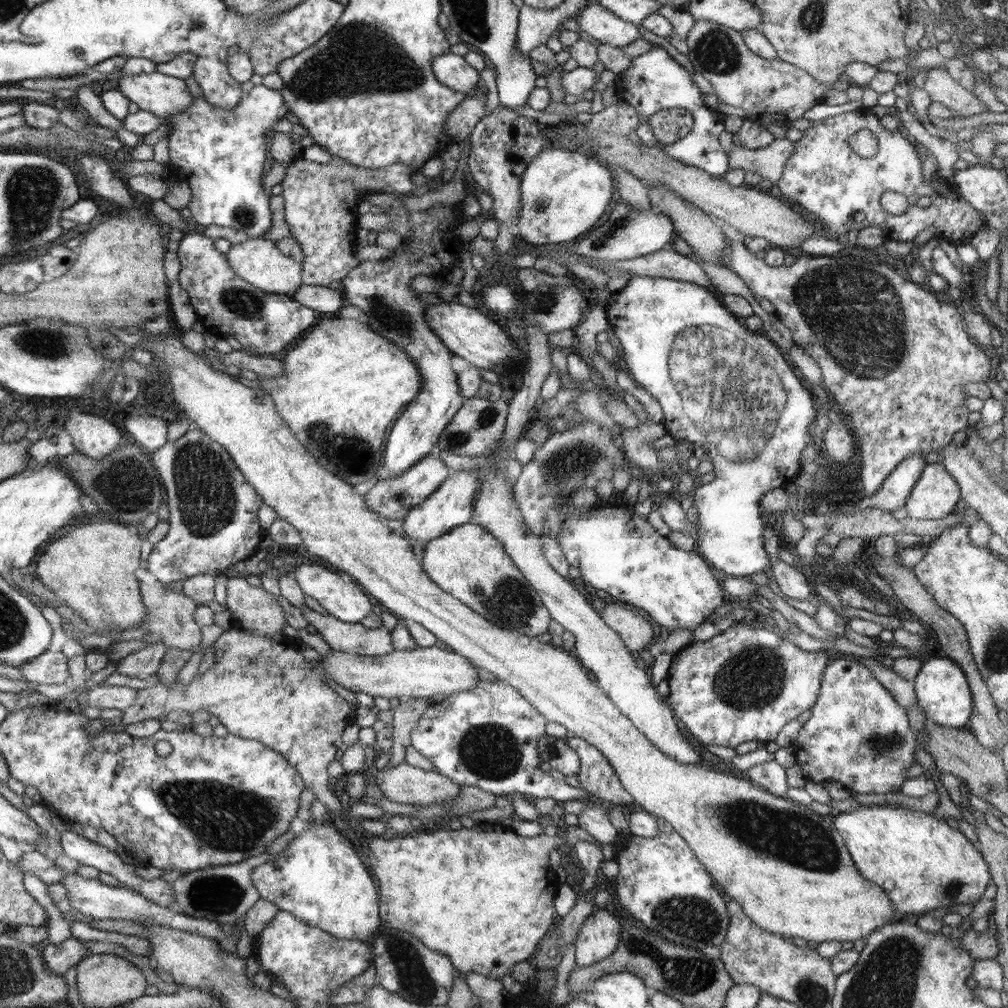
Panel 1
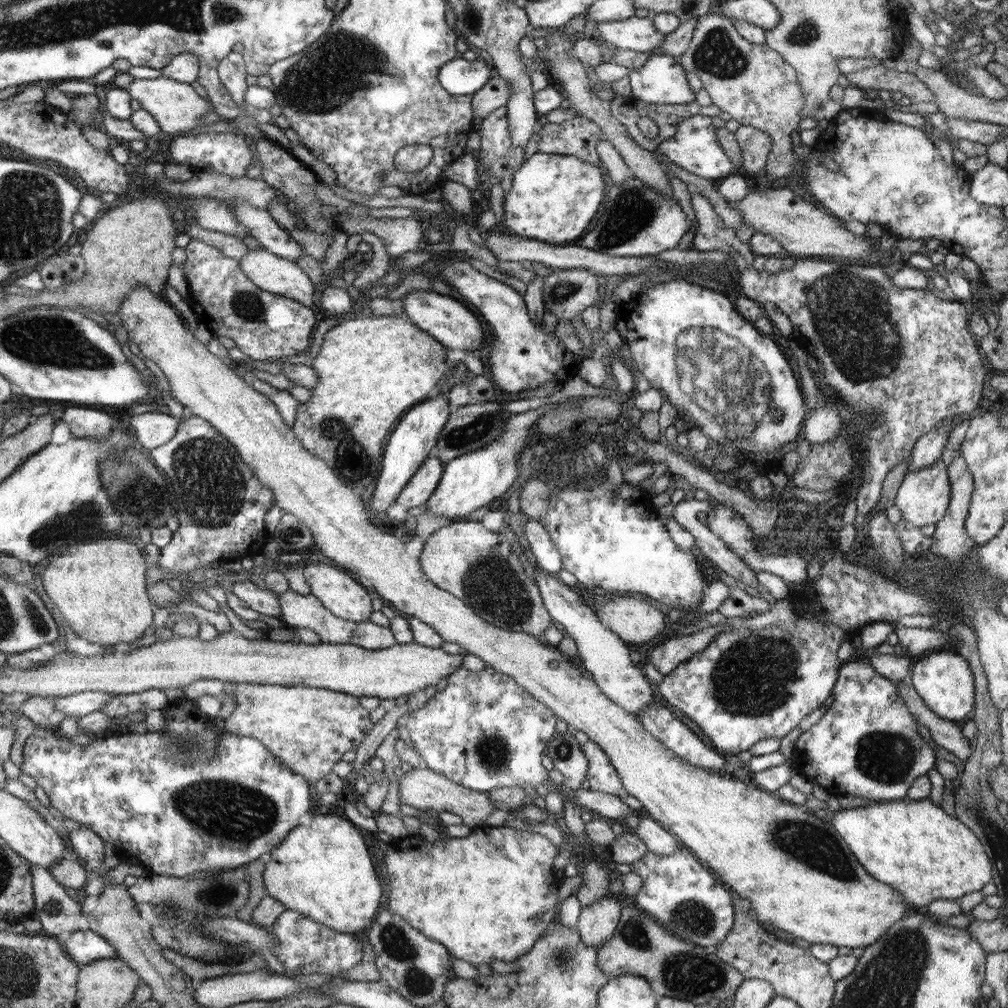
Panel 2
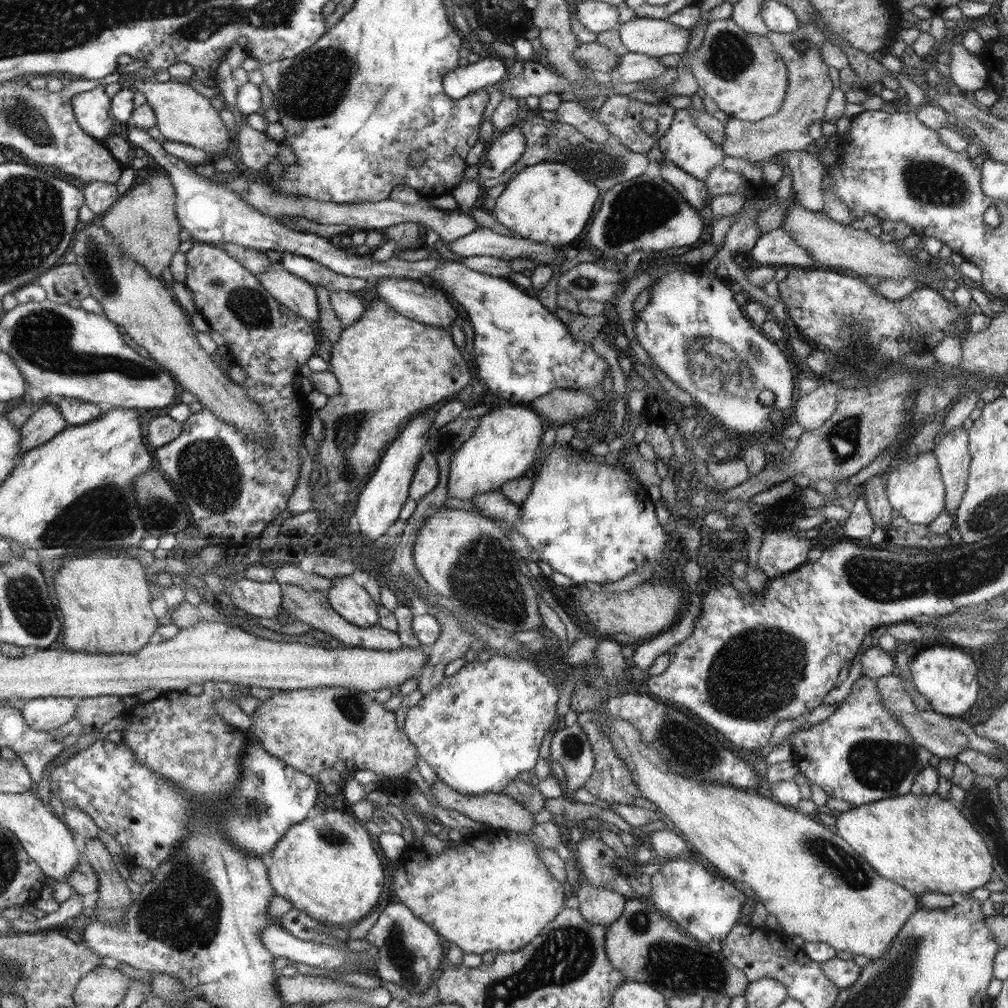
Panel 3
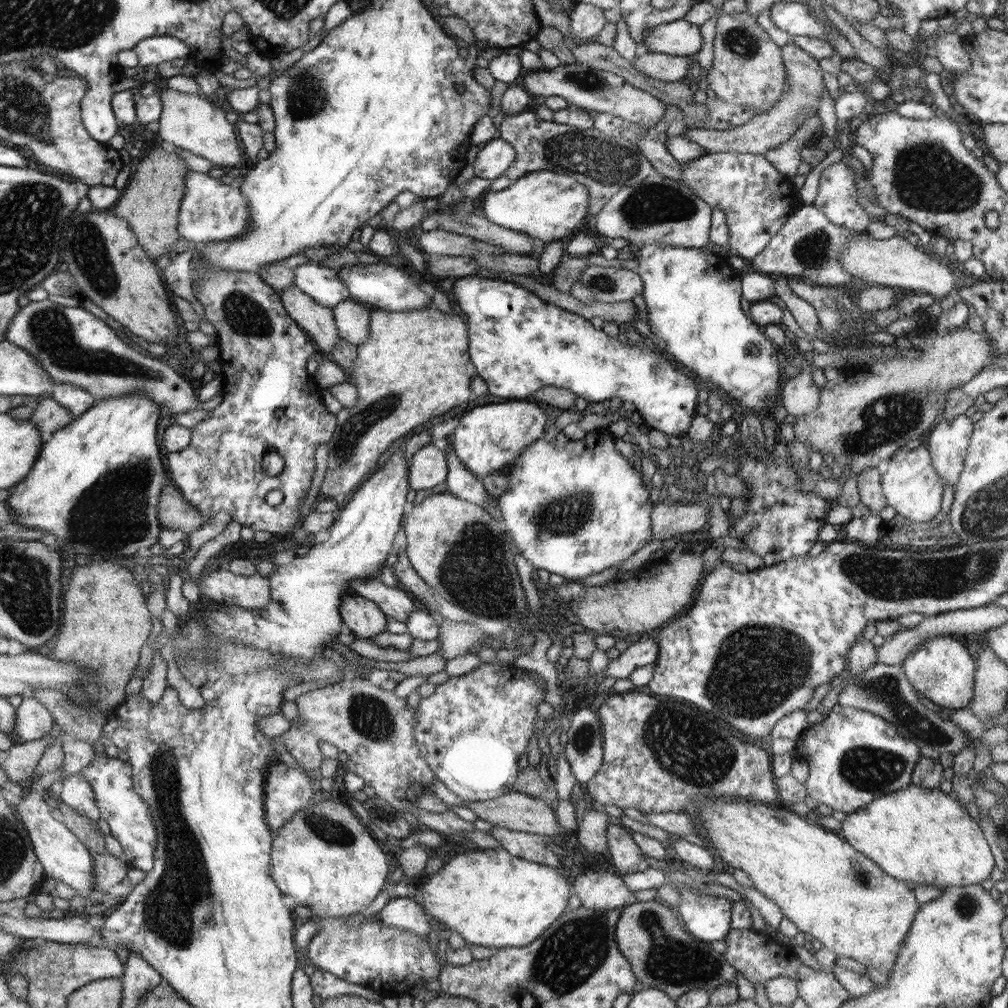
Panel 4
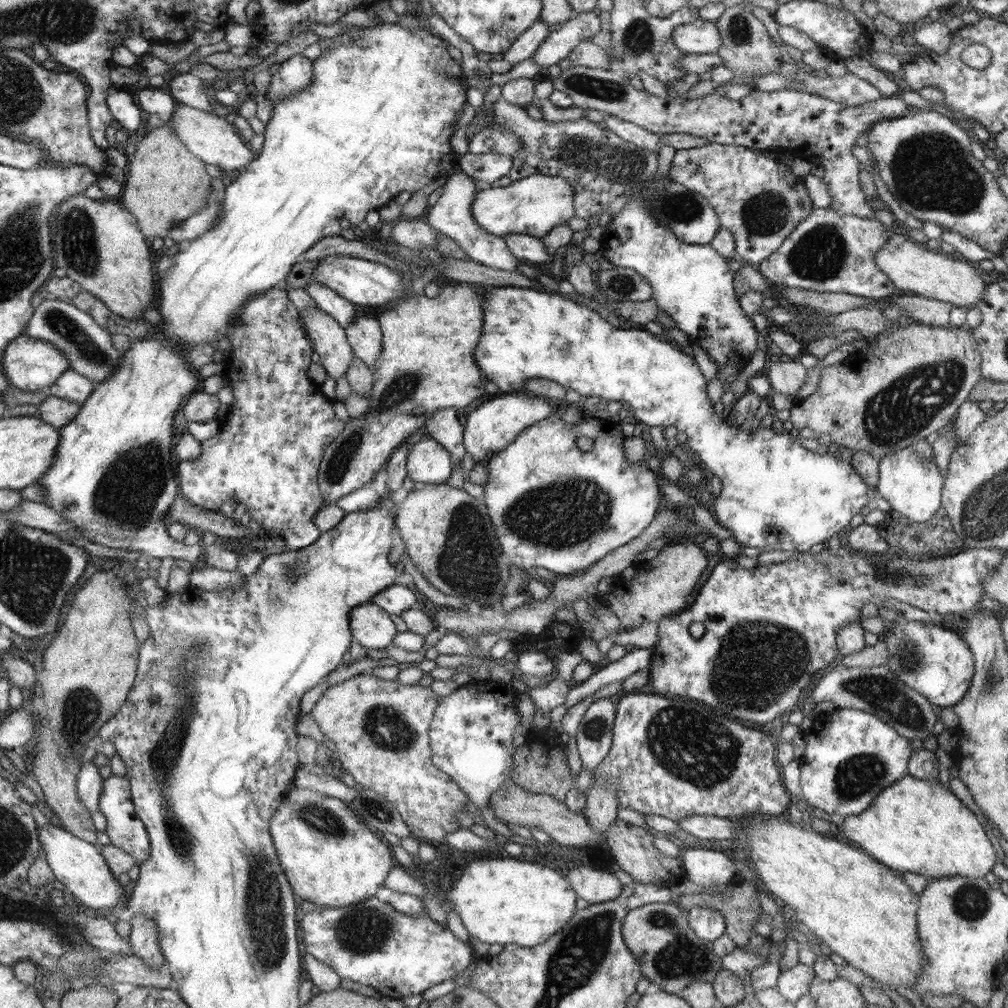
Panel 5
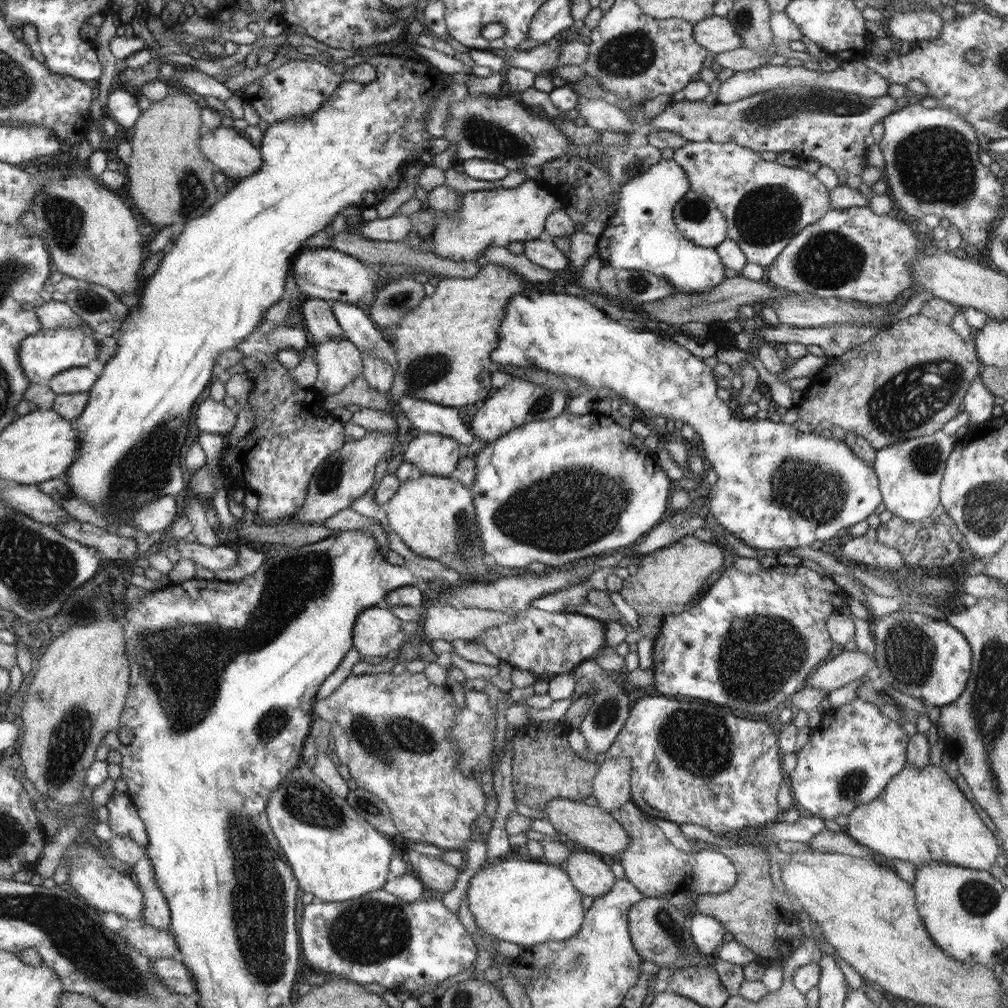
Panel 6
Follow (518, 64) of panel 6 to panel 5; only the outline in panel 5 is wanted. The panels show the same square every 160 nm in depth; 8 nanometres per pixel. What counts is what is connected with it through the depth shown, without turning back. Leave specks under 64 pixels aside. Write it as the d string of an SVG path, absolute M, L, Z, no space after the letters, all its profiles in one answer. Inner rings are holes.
M595 11L575 13L571 20L551 32L530 58L546 73L550 66L568 59L576 45L594 38L600 30L600 17Z

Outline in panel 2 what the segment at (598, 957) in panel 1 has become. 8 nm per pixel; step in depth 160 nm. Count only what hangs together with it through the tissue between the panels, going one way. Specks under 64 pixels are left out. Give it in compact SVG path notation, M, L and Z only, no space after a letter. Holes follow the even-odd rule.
M604 896L582 907L577 931L584 944L599 949L611 940L618 927L620 910L623 910L620 903L614 897Z

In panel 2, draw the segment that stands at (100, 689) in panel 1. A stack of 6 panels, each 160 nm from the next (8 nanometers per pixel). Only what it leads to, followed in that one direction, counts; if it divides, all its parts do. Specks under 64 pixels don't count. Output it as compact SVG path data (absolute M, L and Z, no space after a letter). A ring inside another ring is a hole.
M88 691L85 693L78 693L69 697L60 697L60 699L53 700L56 709L61 710L66 714L65 717L72 718L75 716L80 718L86 714L94 711L100 711L101 707L107 702L110 702L117 694L102 692L102 691Z

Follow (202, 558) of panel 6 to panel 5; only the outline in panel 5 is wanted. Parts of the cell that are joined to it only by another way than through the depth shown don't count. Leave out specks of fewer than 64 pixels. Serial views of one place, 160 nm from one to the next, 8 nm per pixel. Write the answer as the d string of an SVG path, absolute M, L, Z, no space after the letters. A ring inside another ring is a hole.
M378 21L372 28L352 28L336 36L336 42L332 48L328 48L324 54L316 58L312 84L294 96L281 98L274 104L271 119L265 124L265 140L262 153L257 153L257 158L248 164L247 168L241 170L240 176L232 181L224 190L224 199L221 201L221 213L215 225L206 234L183 243L183 247L173 257L175 263L170 267L164 278L160 279L160 305L158 312L164 318L162 325L156 325L157 330L142 340L133 340L131 347L123 352L119 368L113 372L105 382L95 385L92 394L81 404L79 414L66 427L59 429L59 446L55 452L55 459L50 470L38 480L43 488L43 495L46 498L46 505L56 511L60 517L70 521L74 527L82 529L82 535L92 543L96 543L110 549L124 549L126 551L139 551L147 554L150 558L164 558L172 556L174 559L182 559L191 564L198 560L203 550L202 543L194 546L186 546L182 541L172 539L168 533L167 525L164 524L164 517L170 512L172 502L176 500L178 482L174 478L177 470L172 466L172 424L174 414L180 408L184 400L198 391L198 372L192 376L192 370L183 356L186 345L210 343L216 346L218 333L227 334L229 326L237 320L237 313L248 302L250 297L261 295L269 291L269 288L284 286L285 278L290 274L293 264L297 258L310 250L321 238L325 236L338 236L342 234L343 227L359 226L370 210L379 210L386 206L398 195L399 192L415 193L423 190L427 184L432 183L438 177L448 178L454 169L458 167L458 158L452 152L450 138L454 134L452 124L458 116L458 110L466 104L466 82L460 62L456 62L450 52L448 43L428 30L408 30L400 24L389 24Z

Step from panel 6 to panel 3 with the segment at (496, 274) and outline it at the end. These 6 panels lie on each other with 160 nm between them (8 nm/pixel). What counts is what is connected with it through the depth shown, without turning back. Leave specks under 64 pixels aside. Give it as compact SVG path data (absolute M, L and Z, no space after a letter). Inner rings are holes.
M382 299L372 300L356 323L343 327L332 345L328 364L329 371L338 379L340 390L328 397L324 407L316 410L324 427L324 438L319 442L317 457L321 475L329 484L329 489L337 494L352 492L366 485L378 460L382 460L380 456L388 444L392 428L406 424L414 412L424 413L442 398L456 398L458 390L462 390L473 375L446 328L434 328L412 320L390 308Z

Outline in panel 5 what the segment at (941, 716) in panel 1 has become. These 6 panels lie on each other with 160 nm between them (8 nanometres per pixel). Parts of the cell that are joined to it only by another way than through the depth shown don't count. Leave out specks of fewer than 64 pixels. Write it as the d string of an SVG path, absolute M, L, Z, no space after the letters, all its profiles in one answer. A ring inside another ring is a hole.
M898 620L881 635L888 646L888 667L932 704L953 707L970 688L975 673L972 652L961 636L944 624Z

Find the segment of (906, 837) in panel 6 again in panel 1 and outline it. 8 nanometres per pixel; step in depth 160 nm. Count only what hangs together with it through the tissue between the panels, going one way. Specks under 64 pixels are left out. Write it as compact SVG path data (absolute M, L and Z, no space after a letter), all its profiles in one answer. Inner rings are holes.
M891 803L890 807L861 807L853 812L836 812L831 817L835 820L836 830L846 842L856 868L866 880L871 880L887 892L896 914L930 913L944 906L950 908L955 904L976 904L984 898L984 890L992 877L982 853L961 831L937 819L932 813L906 807L897 809Z

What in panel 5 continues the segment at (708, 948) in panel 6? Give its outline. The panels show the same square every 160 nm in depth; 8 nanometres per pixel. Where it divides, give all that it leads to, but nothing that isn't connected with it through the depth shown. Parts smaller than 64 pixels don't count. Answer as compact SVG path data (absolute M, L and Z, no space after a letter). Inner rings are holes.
M694 907L686 911L687 920L695 933L708 942L714 942L727 932L724 915L710 907Z

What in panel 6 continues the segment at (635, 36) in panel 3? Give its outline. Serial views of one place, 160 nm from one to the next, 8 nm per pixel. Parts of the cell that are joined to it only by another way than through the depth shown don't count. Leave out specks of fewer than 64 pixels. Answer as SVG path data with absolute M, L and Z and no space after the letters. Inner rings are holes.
M716 16L707 18L694 26L695 40L698 45L716 55L741 48L744 40L736 33L730 17Z

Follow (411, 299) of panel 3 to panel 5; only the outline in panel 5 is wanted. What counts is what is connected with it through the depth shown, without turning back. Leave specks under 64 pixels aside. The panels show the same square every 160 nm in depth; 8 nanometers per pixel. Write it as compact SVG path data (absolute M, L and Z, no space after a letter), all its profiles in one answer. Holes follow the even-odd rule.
M327 256L318 260L312 281L318 281L334 289L340 296L346 297L348 302L361 306L380 306L390 304L396 298L402 298L406 286L398 271L385 264L371 260L362 260L354 256Z

